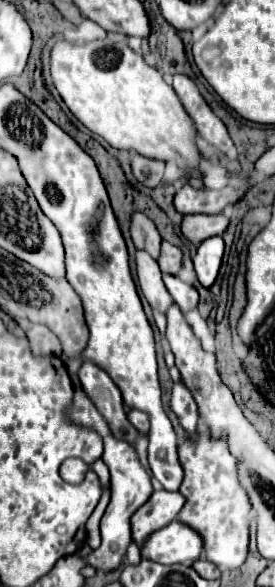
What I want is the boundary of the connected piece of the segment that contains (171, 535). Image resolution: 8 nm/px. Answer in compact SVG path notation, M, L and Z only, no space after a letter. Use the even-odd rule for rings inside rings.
M175 520L169 526L153 532L143 550L143 558L161 564L187 564L203 558L203 538L187 524Z

